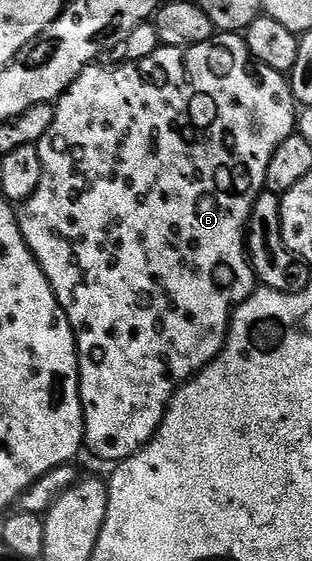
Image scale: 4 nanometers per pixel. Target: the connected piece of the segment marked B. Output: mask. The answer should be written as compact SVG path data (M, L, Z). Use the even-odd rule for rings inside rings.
M218 33L209 41L187 49L162 45L152 51L148 59L127 65L115 64L110 67L114 69L101 69L100 66L98 63L89 65L54 105L52 127L48 127L44 139L37 144L42 164L40 187L36 187L27 201L21 202L16 216L26 245L40 263L74 332L85 448L90 448L102 461L117 463L139 453L154 438L175 393L205 365L211 365L218 358L234 310L256 288L254 269L246 251L246 225L258 194L263 192L268 163L272 163L276 147L295 132L296 102L287 74L257 65L248 51L245 36L237 33Z

